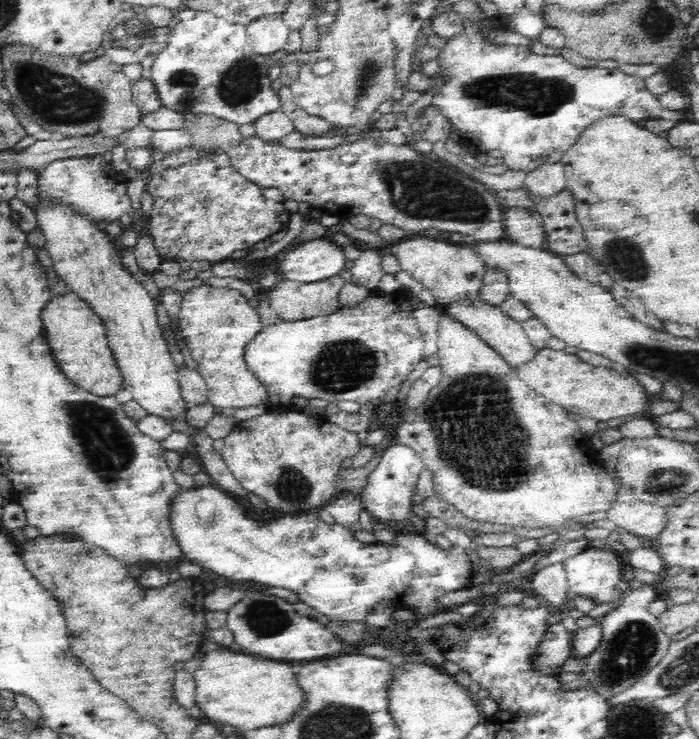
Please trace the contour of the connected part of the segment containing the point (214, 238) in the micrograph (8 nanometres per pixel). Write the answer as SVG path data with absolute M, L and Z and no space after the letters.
M228 150L226 152L208 153L206 158L197 158L176 168L162 169L147 178L146 188L154 199L149 218L149 234L160 256L190 262L207 260L218 263L229 260L236 250L250 250L258 242L269 236L284 233L293 215L284 207L284 201L265 198L262 187L254 181L246 179L238 173L230 162Z

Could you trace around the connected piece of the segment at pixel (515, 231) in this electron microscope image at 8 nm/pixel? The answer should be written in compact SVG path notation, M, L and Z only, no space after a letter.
M514 205L514 207L504 208L504 214L504 225L510 241L530 248L546 247L546 231L542 222L531 216L528 210Z

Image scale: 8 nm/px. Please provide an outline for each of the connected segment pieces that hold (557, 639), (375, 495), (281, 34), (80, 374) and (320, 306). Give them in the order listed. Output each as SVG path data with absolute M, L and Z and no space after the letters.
M562 621L550 625L550 630L546 630L546 636L538 646L536 658L532 660L534 669L542 673L560 672L565 660L573 654L572 638Z
M388 441L382 448L382 457L376 468L368 474L366 486L355 492L364 510L370 514L372 520L387 523L400 522L400 524L412 524L414 514L414 494L420 479L420 472L425 469L420 456L412 448L402 444Z
M265 17L247 26L247 39L251 51L268 57L282 50L290 31L282 17Z
M74 293L52 296L40 312L44 326L44 341L48 342L51 355L58 368L70 382L96 396L116 395L123 388L123 375L119 371L112 351L107 347L105 327L102 319L87 302Z
M340 275L310 284L278 280L267 298L280 321L306 320L338 311L338 295L345 283Z

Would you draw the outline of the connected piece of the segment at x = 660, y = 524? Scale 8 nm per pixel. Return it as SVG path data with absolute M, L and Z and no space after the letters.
M619 484L618 498L607 510L607 519L612 520L619 530L656 538L666 524L665 507L640 501L625 485Z

